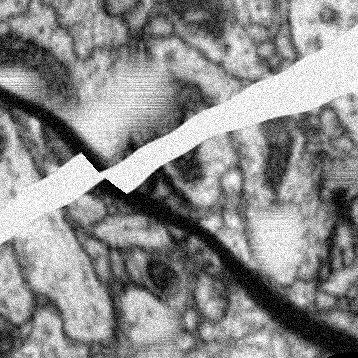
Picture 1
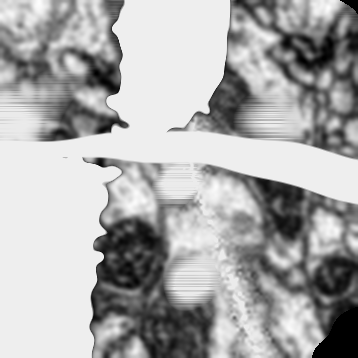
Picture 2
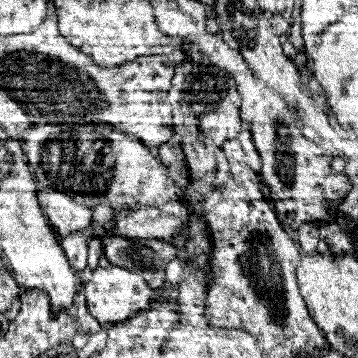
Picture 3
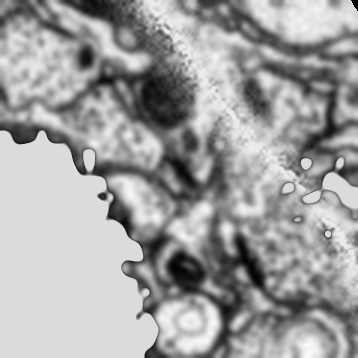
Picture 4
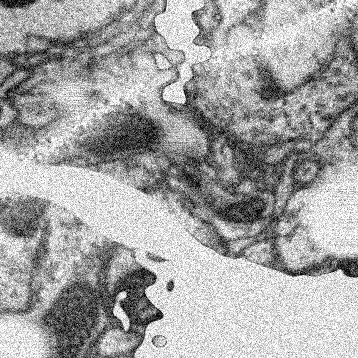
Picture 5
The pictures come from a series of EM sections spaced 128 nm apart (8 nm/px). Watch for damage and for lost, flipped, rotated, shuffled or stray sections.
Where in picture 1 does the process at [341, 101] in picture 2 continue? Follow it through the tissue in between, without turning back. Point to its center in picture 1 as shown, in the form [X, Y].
[331, 128]

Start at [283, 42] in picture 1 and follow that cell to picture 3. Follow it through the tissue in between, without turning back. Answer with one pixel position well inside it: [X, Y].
[296, 37]

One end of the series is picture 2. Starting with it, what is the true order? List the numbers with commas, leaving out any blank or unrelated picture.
2, 1, 3, 4, 5

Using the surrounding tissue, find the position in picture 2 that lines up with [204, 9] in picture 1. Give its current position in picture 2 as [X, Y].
[337, 261]

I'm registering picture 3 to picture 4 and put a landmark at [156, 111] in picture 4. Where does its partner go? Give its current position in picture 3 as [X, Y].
[191, 98]

